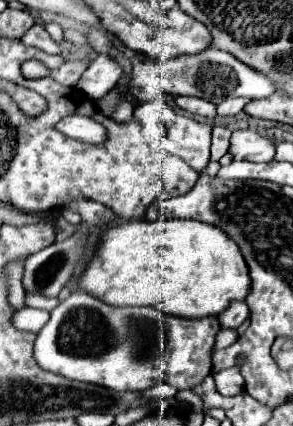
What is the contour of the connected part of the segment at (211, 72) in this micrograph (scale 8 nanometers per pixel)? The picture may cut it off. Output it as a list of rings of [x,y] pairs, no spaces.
[[[209,48],[207,52],[199,52],[199,56],[177,56],[173,58],[173,62],[175,62],[175,96],[197,96],[213,104],[219,104],[225,96],[263,98],[273,94],[275,90],[265,76],[241,64],[231,54],[215,48]]]

